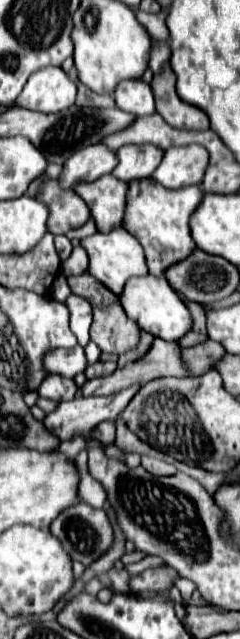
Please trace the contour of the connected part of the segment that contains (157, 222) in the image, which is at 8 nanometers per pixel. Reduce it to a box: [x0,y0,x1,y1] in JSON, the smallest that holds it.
[123,177,203,277]

